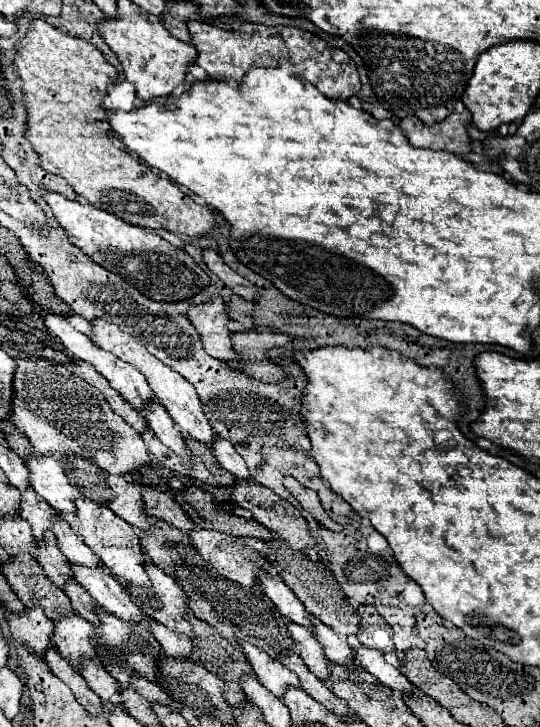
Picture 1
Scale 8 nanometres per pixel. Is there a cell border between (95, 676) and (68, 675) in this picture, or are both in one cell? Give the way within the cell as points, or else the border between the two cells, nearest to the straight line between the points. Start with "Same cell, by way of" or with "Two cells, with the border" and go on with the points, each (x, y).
Two cells, with the border (81, 672), (89, 687), (106, 704)

